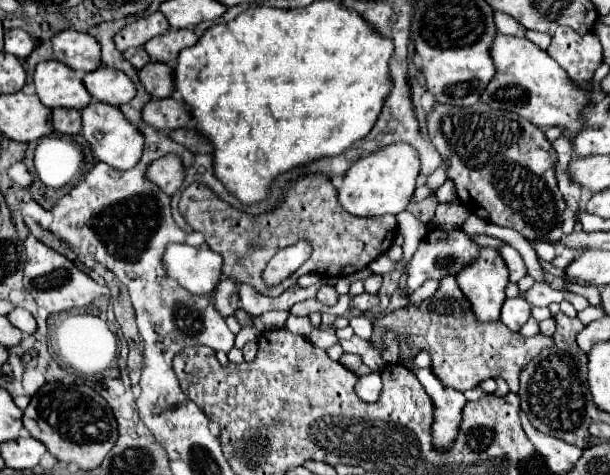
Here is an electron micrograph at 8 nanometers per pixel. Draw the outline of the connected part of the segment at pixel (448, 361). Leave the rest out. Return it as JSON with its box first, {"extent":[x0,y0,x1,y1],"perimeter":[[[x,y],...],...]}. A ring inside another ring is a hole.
{"extent":[371,276,551,392],"perimeter":[[[447,276],[447,280],[441,280],[437,292],[431,298],[427,298],[423,304],[415,308],[409,308],[409,306],[399,308],[387,314],[385,318],[377,320],[371,342],[379,348],[383,348],[383,342],[381,342],[383,328],[397,330],[401,338],[401,358],[409,354],[415,356],[419,350],[427,350],[433,358],[435,376],[445,386],[453,386],[461,392],[477,388],[487,378],[495,378],[495,380],[503,378],[509,384],[509,390],[517,392],[519,390],[519,372],[523,370],[523,366],[535,354],[539,354],[541,348],[551,346],[549,336],[537,334],[533,338],[523,338],[521,334],[507,330],[503,322],[479,324],[475,316],[471,316],[471,308],[465,302],[465,296],[457,286],[455,276]],[[487,342],[489,342],[489,352],[487,352]]]}

